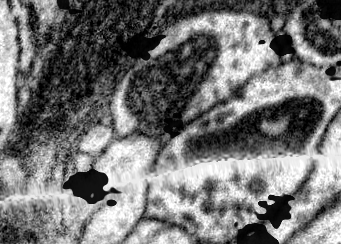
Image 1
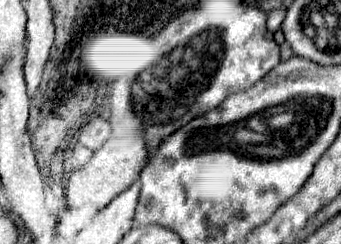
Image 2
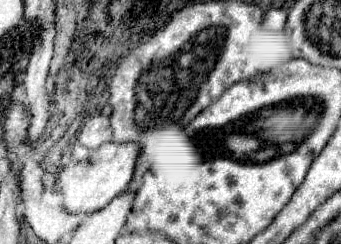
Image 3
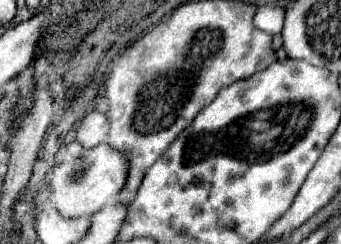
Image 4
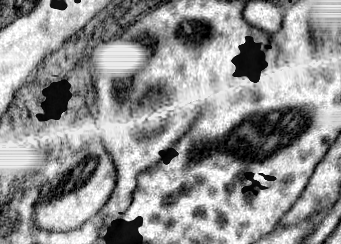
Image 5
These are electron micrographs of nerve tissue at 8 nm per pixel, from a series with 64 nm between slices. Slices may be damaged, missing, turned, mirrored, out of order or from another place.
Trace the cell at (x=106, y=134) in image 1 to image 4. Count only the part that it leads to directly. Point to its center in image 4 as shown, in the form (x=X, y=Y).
(x=93, y=130)

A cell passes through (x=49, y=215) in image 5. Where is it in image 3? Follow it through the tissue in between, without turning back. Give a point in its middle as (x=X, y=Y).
(x=87, y=187)

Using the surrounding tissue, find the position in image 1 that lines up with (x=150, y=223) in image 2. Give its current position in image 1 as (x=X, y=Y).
(x=154, y=222)

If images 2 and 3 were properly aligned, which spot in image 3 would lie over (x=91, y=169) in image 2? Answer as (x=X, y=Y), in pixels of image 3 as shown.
(x=92, y=169)

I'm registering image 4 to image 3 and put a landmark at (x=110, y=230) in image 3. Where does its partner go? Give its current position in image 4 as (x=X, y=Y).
(x=110, y=230)

